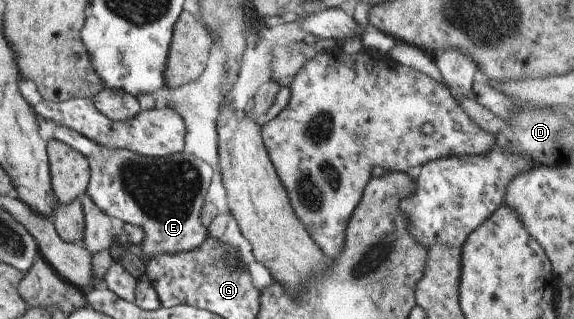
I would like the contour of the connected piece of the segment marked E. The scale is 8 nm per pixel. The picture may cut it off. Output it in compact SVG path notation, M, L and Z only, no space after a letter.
M49 121L49 125L53 125L53 139L73 147L75 151L86 157L90 167L90 181L86 194L91 197L91 201L105 215L121 219L124 223L132 223L143 229L145 239L141 241L139 247L141 247L141 251L147 259L157 257L161 253L167 253L167 255L187 253L187 251L199 249L207 241L209 237L207 228L201 223L199 216L214 173L209 163L205 163L203 159L184 151L175 155L154 158L124 149L107 149L107 147L101 147L97 142L87 139L87 137L72 129L55 125L53 121Z

